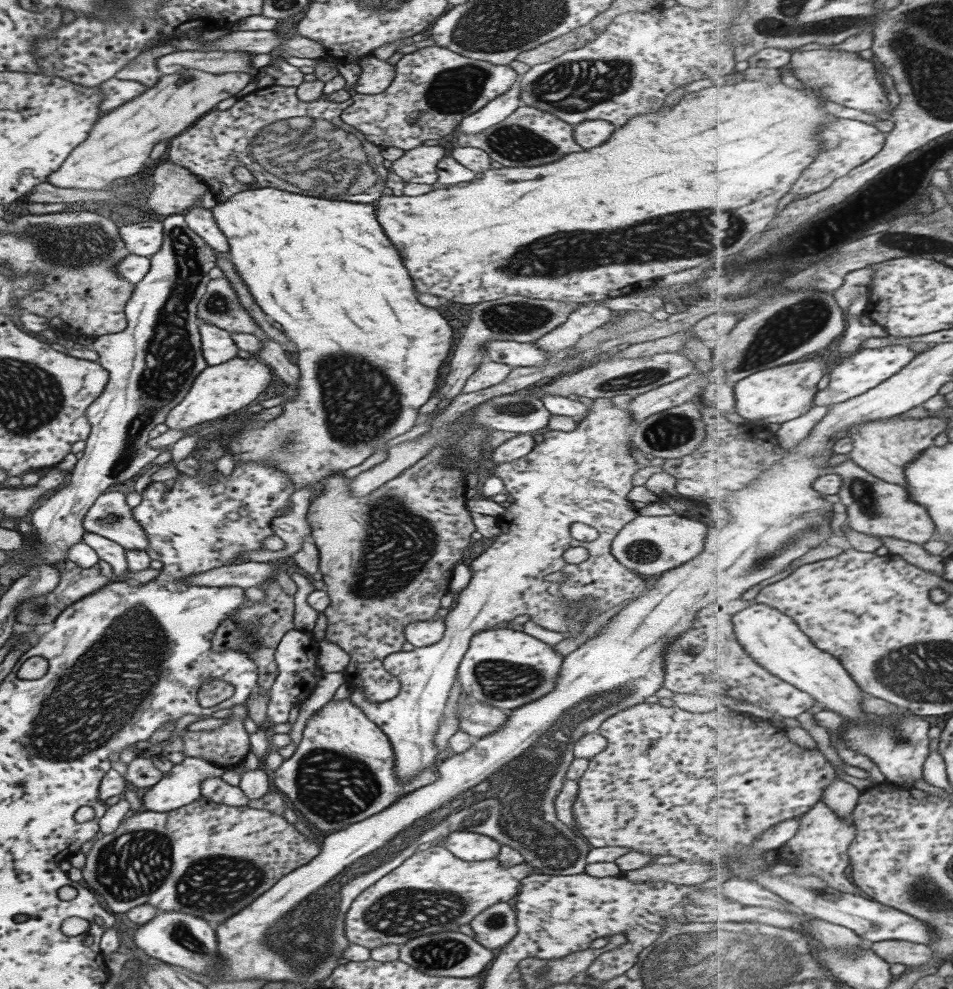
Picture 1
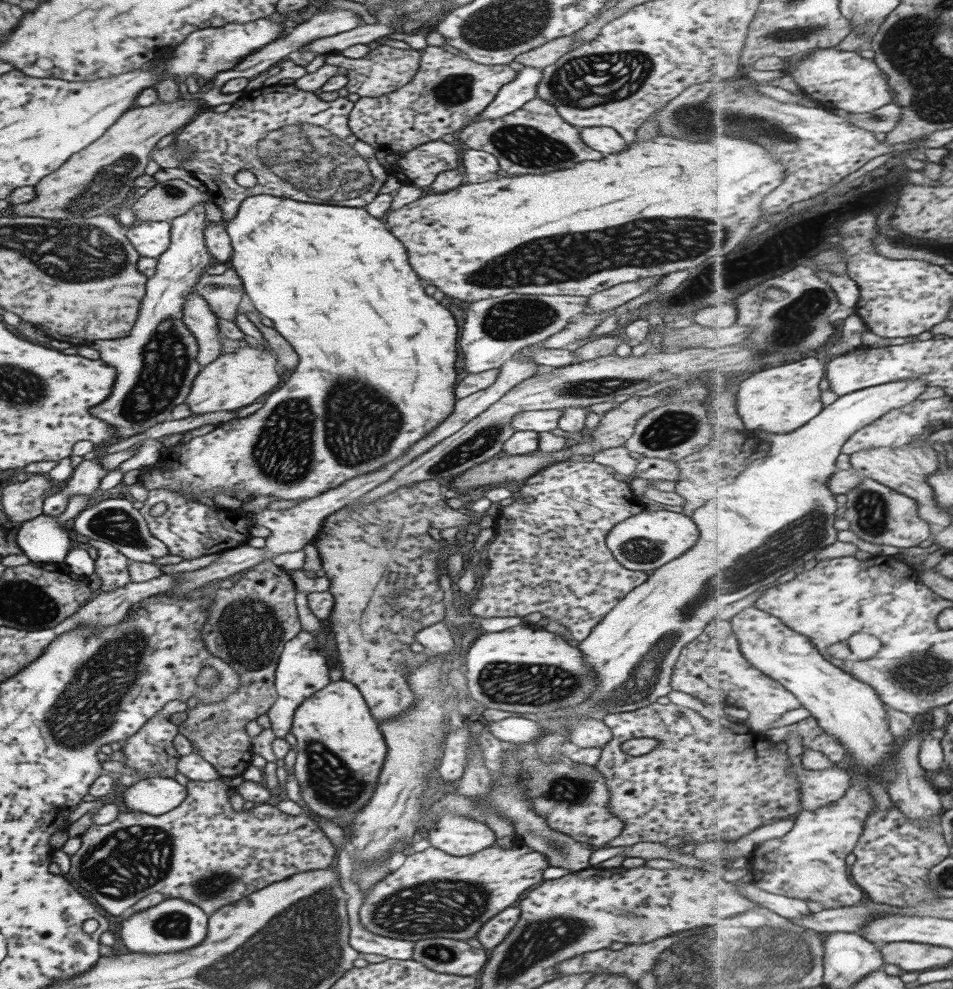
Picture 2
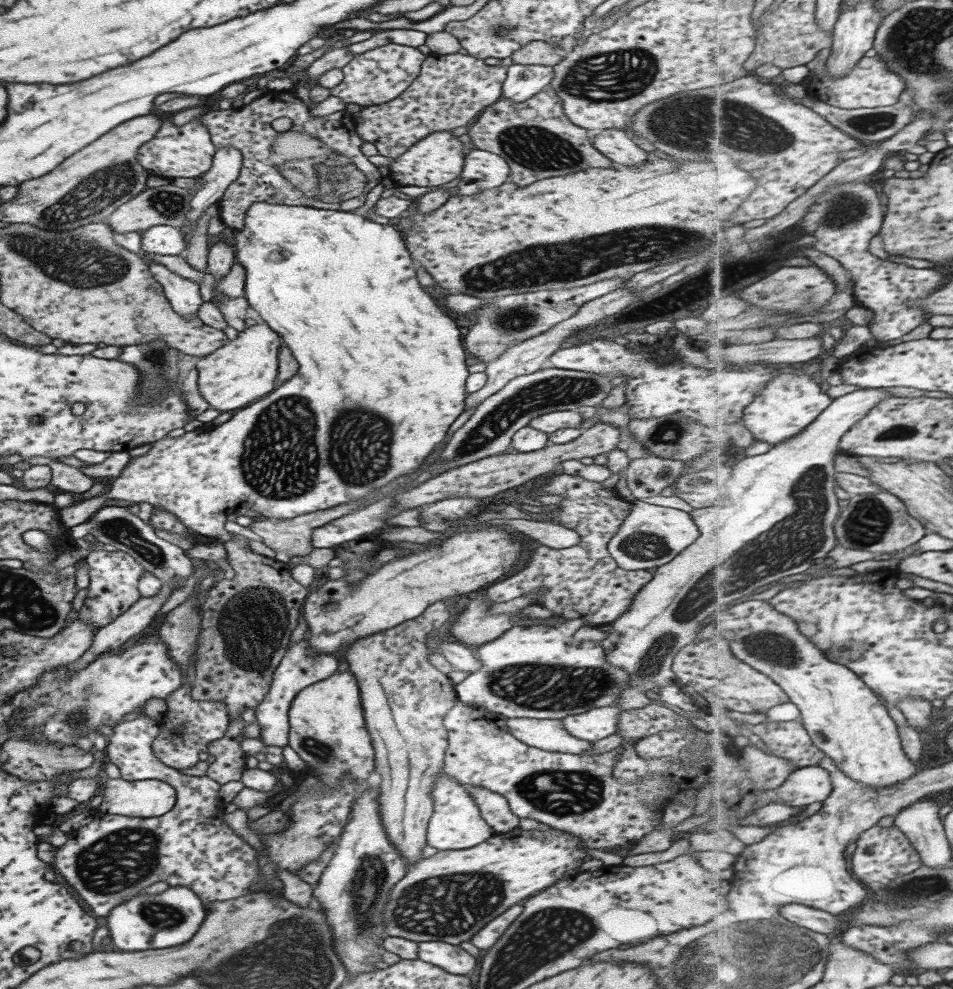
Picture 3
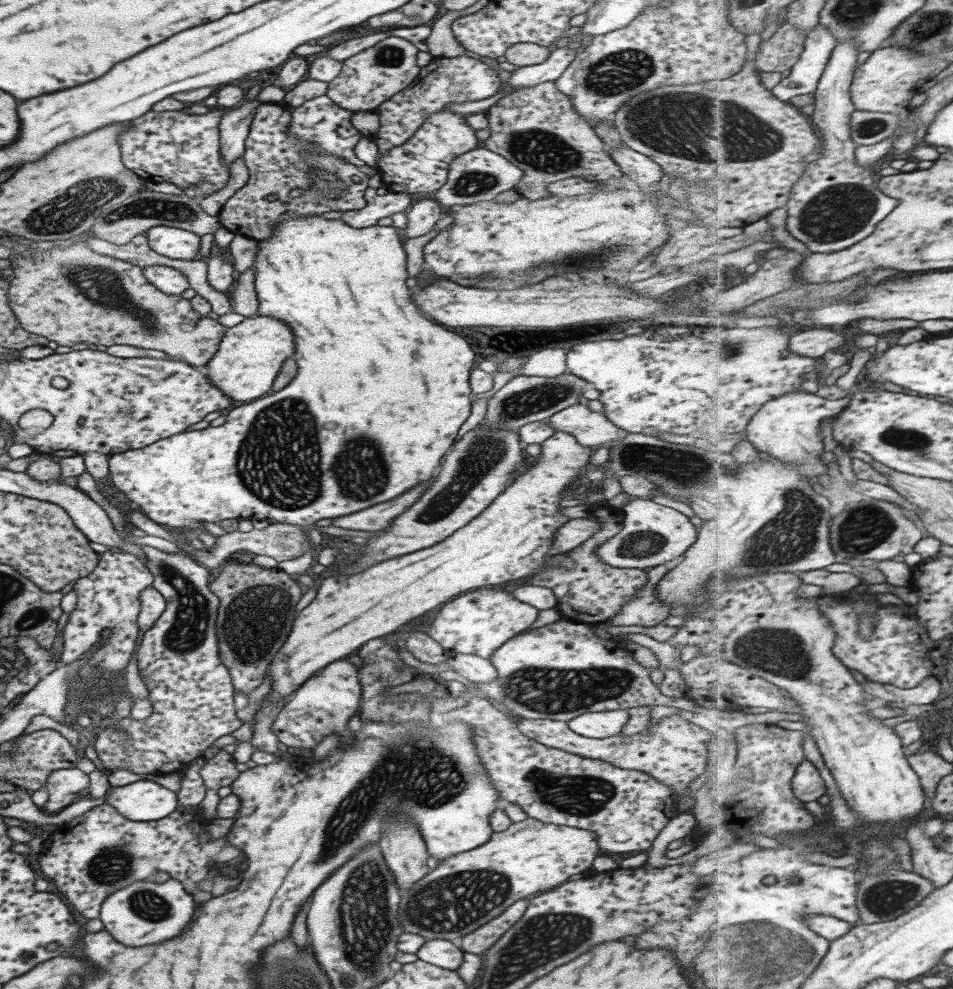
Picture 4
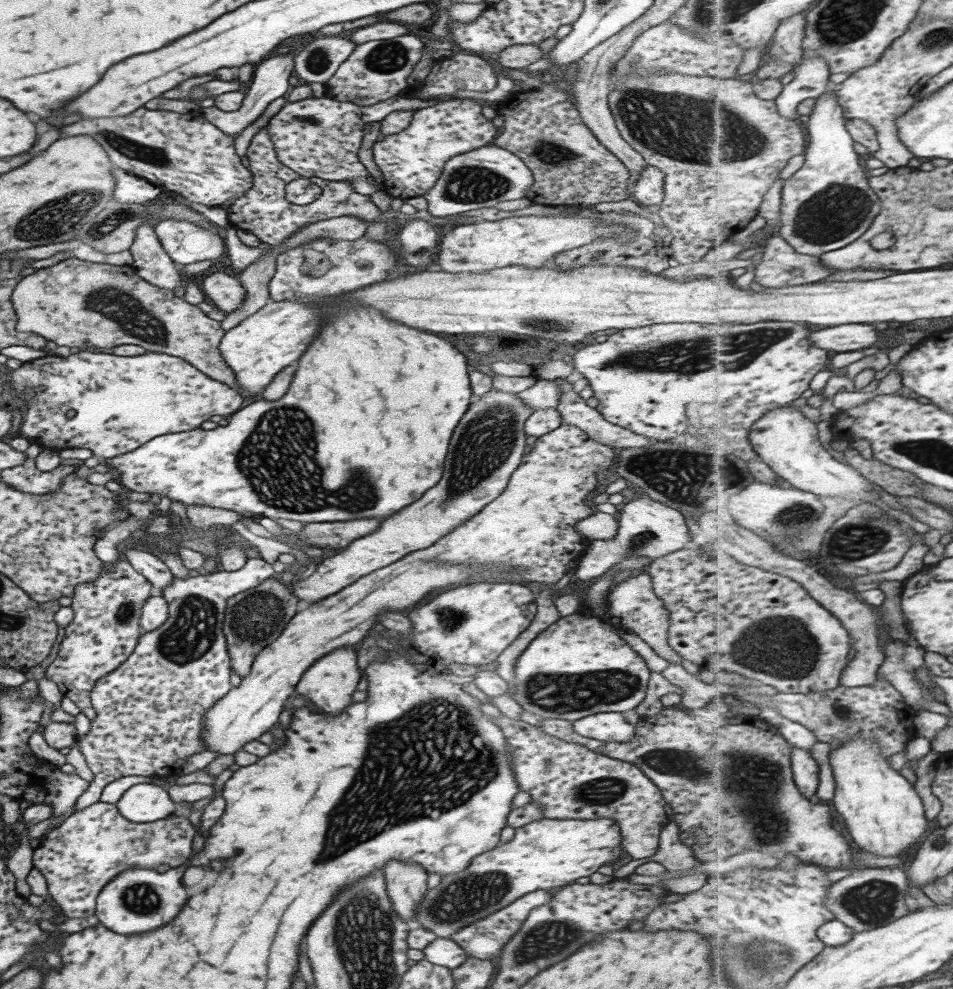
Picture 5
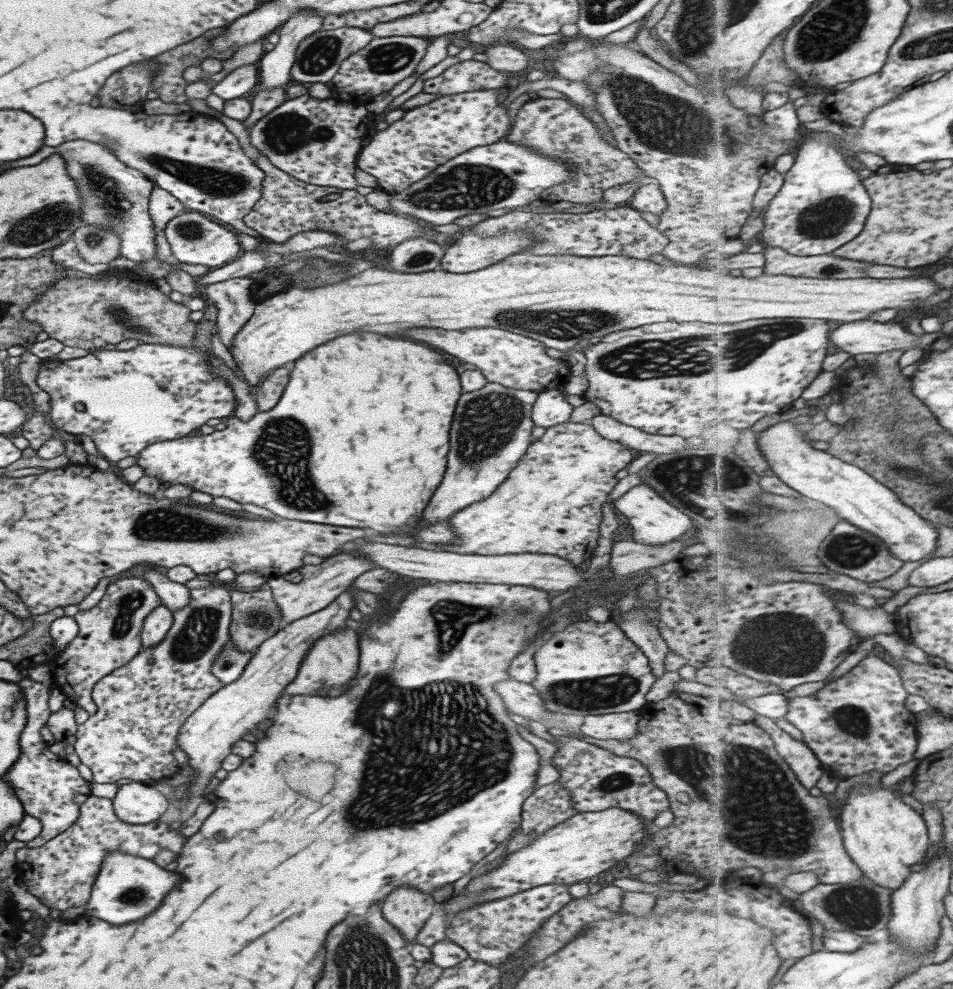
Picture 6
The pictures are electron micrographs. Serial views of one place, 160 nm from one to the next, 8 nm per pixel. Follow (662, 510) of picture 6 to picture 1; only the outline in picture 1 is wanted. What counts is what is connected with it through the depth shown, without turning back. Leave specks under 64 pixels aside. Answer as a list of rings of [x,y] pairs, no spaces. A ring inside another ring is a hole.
[[[679,515],[642,516],[630,520],[612,538],[610,553],[613,558],[633,573],[642,577],[663,575],[669,569],[695,558],[704,547],[708,526],[690,517]]]

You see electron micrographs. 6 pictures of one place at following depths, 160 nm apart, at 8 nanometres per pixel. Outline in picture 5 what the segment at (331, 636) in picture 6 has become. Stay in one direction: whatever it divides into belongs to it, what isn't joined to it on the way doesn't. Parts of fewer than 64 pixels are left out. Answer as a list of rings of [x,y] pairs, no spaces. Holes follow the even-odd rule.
[[[344,646],[336,648],[316,660],[301,676],[299,682],[295,685],[293,692],[303,696],[307,700],[307,705],[313,708],[313,711],[337,716],[351,702],[351,695],[363,683],[363,676],[356,663],[355,651],[353,646]]]

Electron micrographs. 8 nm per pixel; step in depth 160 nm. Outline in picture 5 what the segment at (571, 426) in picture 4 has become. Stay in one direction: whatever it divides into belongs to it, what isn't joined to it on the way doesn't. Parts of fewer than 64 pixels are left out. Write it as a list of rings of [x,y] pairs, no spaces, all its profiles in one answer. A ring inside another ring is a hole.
[[[556,379],[555,382],[560,388],[560,395],[554,409],[559,413],[562,424],[576,426],[591,440],[615,450],[644,447],[657,441],[648,440],[644,434],[635,434],[615,423],[607,422],[597,409],[585,405],[585,399],[571,391],[571,385],[567,381]]]

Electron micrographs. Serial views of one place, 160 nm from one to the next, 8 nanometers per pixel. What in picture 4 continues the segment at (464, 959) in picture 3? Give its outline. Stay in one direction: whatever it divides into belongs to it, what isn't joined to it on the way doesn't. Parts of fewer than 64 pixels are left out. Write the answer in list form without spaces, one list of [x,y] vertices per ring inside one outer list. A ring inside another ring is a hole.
[[[426,940],[416,952],[416,957],[427,964],[455,971],[462,963],[463,951],[448,940]]]

